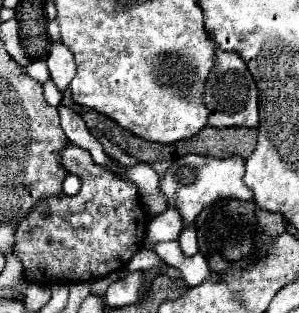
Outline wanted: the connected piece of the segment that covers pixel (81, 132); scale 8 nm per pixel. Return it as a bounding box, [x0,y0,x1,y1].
[59,105,129,181]

